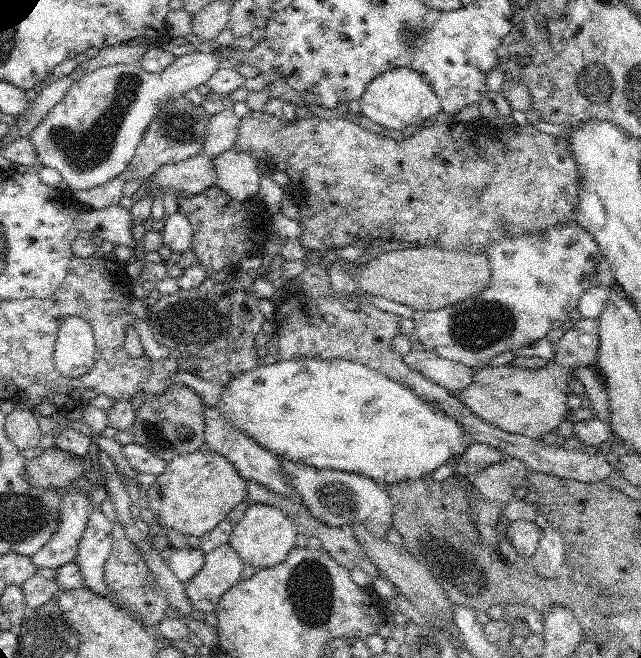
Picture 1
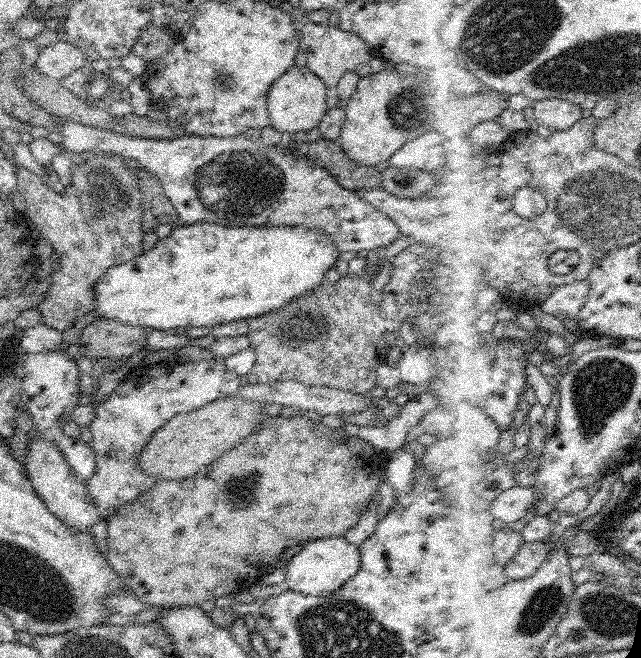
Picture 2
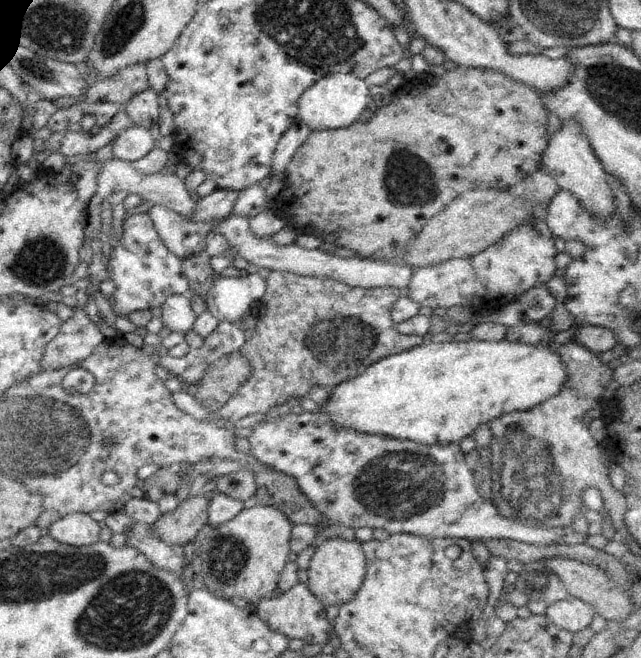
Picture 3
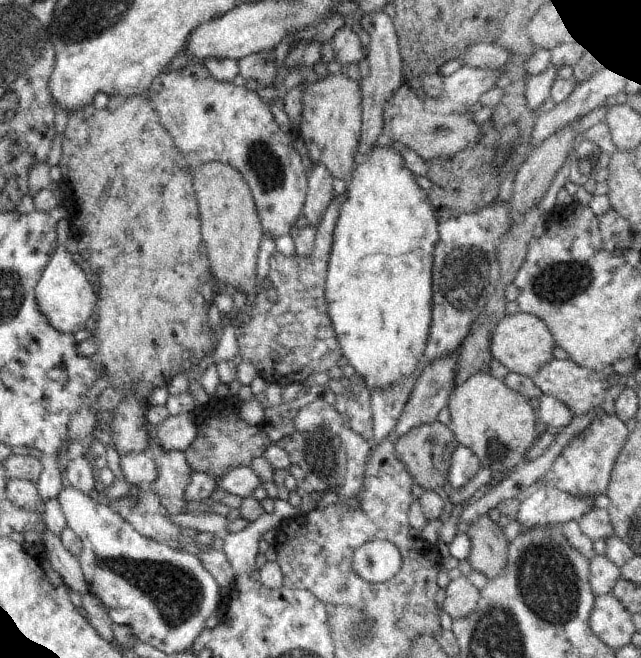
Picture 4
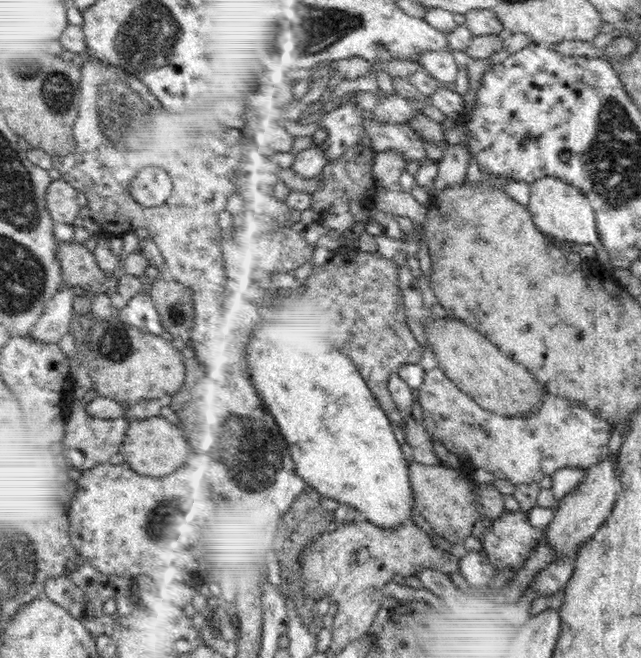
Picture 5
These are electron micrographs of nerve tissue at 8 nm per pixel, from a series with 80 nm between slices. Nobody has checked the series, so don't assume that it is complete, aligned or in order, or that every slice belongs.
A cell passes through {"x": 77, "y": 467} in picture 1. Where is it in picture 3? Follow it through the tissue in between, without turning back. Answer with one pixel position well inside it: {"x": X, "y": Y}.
{"x": 180, "y": 526}

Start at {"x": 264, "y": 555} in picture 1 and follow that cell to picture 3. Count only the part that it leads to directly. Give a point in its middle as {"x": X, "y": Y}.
{"x": 336, "y": 568}

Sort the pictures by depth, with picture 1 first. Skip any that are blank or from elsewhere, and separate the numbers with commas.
1, 4, 5, 2, 3

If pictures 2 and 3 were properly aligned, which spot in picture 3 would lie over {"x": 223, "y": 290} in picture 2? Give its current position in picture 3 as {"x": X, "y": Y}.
{"x": 417, "y": 379}

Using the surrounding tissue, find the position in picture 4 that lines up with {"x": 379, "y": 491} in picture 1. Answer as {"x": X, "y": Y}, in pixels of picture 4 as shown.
{"x": 447, "y": 237}

